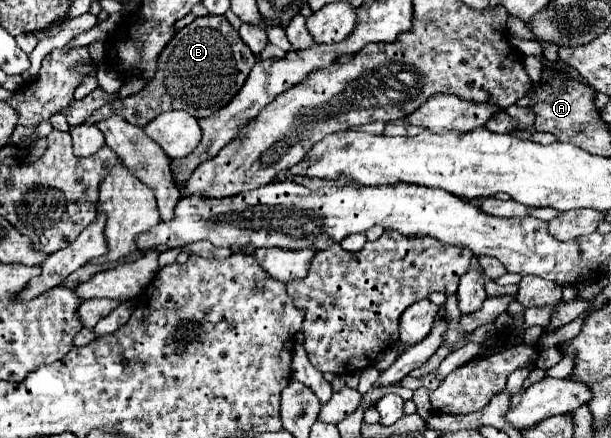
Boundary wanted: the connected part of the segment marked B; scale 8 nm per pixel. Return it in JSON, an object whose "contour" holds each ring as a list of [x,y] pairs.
{"contour":[[[198,17],[196,21],[180,29],[166,45],[166,49],[158,57],[156,77],[140,93],[110,101],[102,109],[94,111],[86,119],[86,125],[96,125],[98,121],[116,113],[124,121],[142,127],[160,113],[172,109],[184,109],[196,119],[210,117],[218,109],[226,107],[228,101],[242,89],[256,61],[258,59],[254,57],[254,53],[250,53],[250,47],[240,39],[238,29],[234,29],[226,17]]]}

